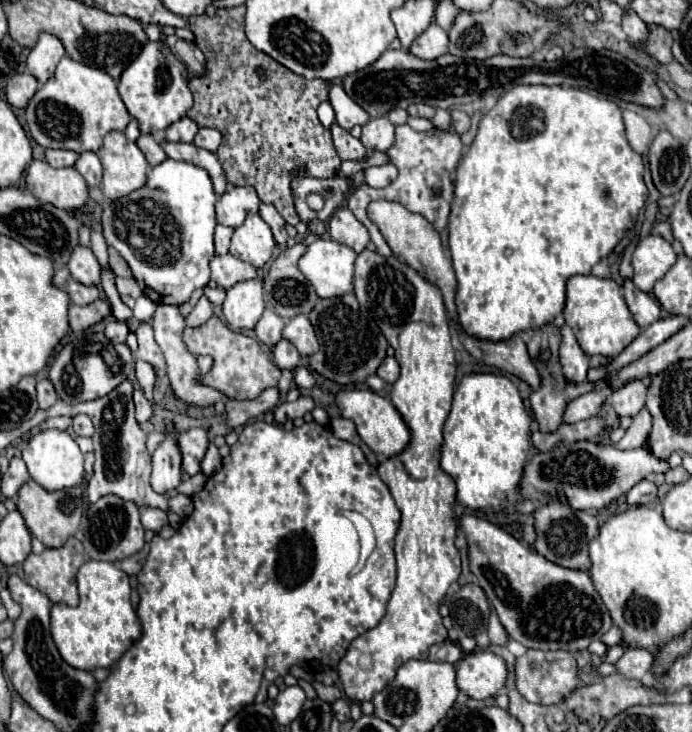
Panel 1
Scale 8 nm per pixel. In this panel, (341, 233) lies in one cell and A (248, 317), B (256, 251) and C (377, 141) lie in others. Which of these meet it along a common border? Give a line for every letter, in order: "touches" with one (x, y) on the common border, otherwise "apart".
A: apart
B: apart
C: apart

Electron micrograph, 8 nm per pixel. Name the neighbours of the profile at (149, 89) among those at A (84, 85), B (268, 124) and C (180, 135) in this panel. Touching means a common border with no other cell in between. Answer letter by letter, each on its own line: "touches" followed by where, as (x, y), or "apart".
A: touches (123, 101)
B: touches (191, 94)
C: touches (173, 123)

